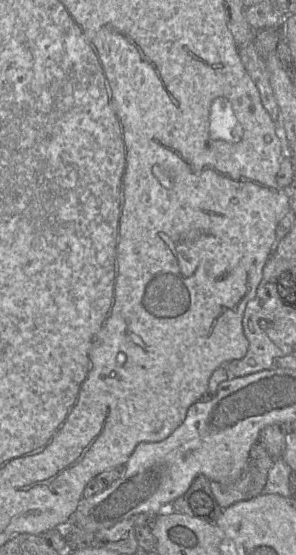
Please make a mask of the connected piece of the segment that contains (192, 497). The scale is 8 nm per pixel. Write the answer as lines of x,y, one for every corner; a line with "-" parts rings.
198,475
188,491
174,500
168,509
197,517
210,524
215,524
224,510
212,493
210,480
204,475

